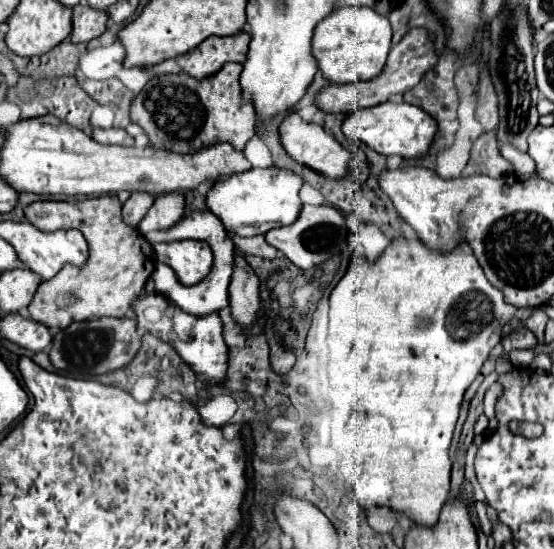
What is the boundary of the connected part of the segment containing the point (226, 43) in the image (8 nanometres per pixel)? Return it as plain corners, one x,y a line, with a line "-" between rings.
240,32
238,36
224,36
224,38
212,36
206,38
198,48
194,48
188,54
164,60
154,66
146,66
142,70
154,76
188,74
196,80
204,80
216,74
226,62
244,64
248,58
248,44
250,44
250,34
246,32

